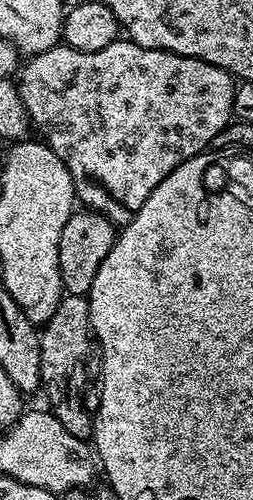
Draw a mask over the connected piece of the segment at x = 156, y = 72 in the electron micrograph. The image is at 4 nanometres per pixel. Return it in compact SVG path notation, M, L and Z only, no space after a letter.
M119 40L108 44L108 48L100 48L100 52L80 52L71 46L59 44L27 57L17 75L16 85L31 123L40 133L46 134L42 135L46 145L52 148L52 152L56 152L56 156L60 156L60 160L68 168L74 181L77 201L83 207L104 215L115 224L125 224L133 220L134 214L144 204L144 200L148 200L152 188L156 188L156 184L160 184L160 180L167 178L180 163L187 162L189 158L195 158L197 154L203 153L213 143L215 136L225 126L230 125L234 113L236 82L228 71L216 64L208 64L199 58L185 58L167 50L145 50L144 47L129 40Z

